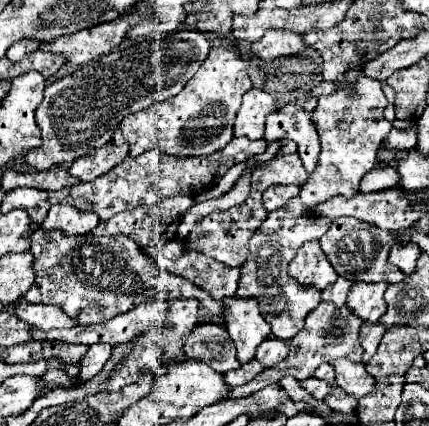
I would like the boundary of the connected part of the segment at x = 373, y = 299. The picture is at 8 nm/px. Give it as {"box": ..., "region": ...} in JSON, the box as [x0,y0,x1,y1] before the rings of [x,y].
{"box":[347,284,387,322],"region":[[[353,284],[347,296],[347,308],[361,320],[379,322],[383,308],[387,308],[383,300],[385,290],[387,284]]]}

